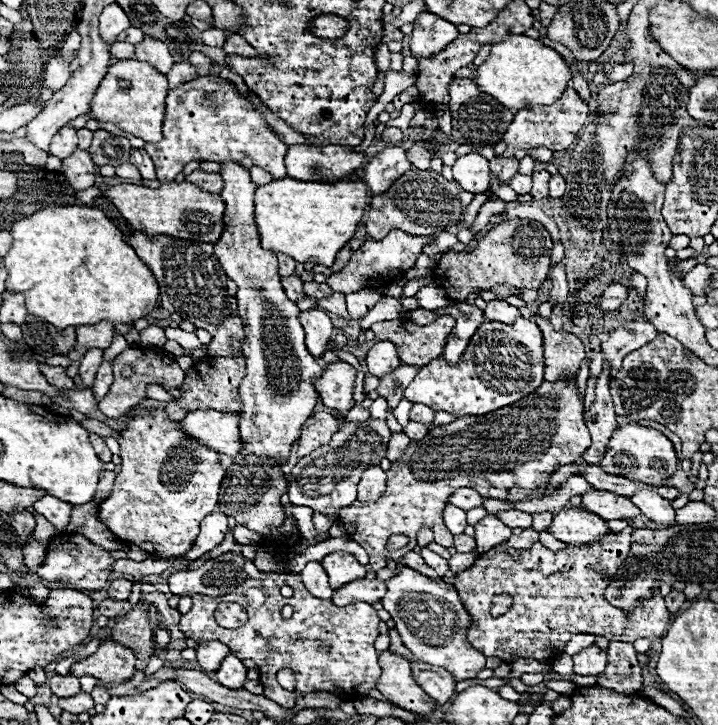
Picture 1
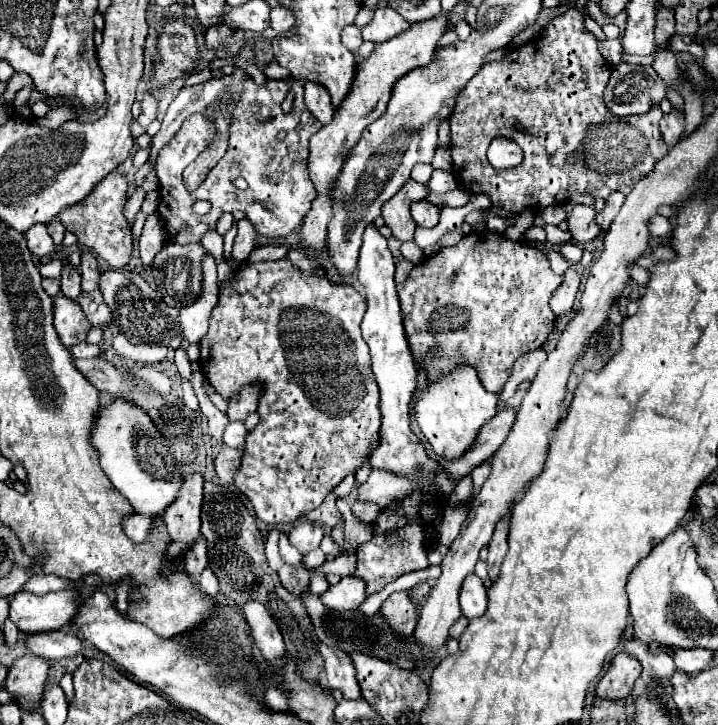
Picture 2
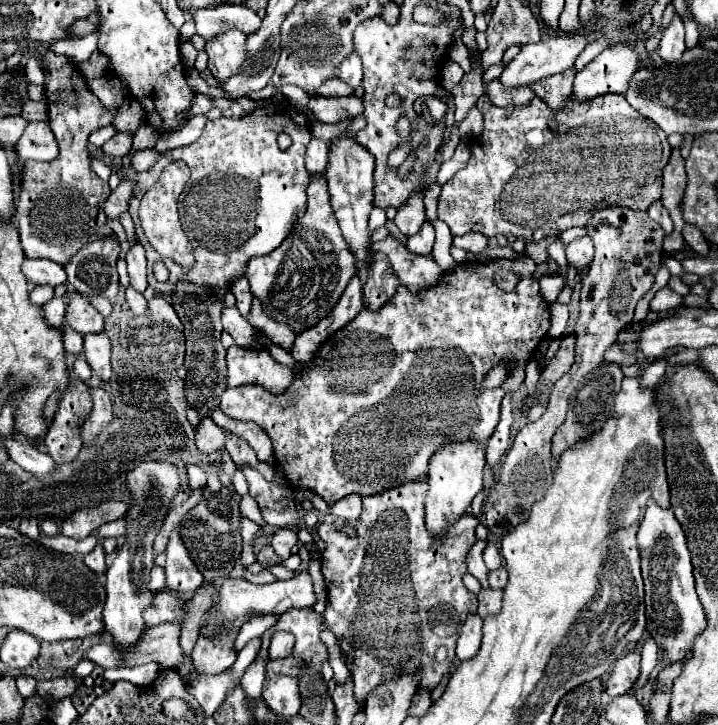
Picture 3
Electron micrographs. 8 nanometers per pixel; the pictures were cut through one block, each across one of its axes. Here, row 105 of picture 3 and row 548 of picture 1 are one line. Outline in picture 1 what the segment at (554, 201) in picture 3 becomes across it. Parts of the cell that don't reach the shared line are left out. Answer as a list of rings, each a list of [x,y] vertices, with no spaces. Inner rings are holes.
[[[628,526],[622,532],[612,532],[604,536],[604,540],[598,540],[598,544],[592,544],[592,548],[566,546],[564,550],[556,550],[556,552],[536,542],[530,550],[522,550],[522,560],[514,560],[506,552],[496,552],[496,550],[484,552],[474,562],[474,566],[470,566],[464,572],[458,572],[454,580],[454,588],[460,592],[460,598],[464,600],[464,604],[468,604],[468,612],[476,616],[476,628],[468,632],[470,644],[476,650],[484,652],[484,656],[496,656],[510,664],[518,658],[536,658],[538,662],[554,660],[558,654],[564,652],[566,642],[574,634],[584,634],[584,632],[606,636],[608,640],[632,640],[632,642],[636,642],[638,638],[648,638],[648,640],[660,638],[664,628],[668,626],[668,610],[658,590],[650,600],[644,600],[644,608],[634,608],[630,612],[630,620],[624,610],[610,606],[608,600],[604,598],[604,588],[610,584],[612,576],[618,572],[620,564],[624,562],[624,556],[628,556],[632,532],[634,528]],[[496,594],[510,594],[514,598],[508,612],[498,618],[490,616],[492,598]]]

